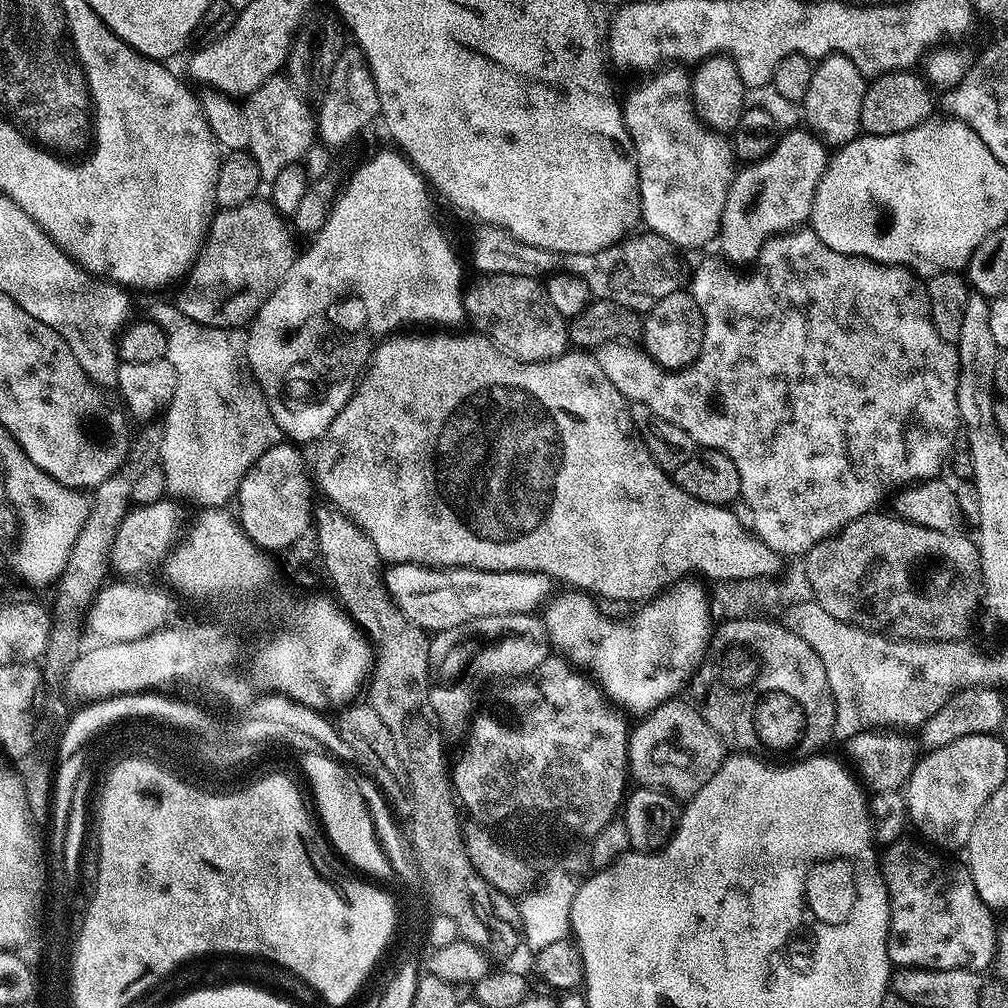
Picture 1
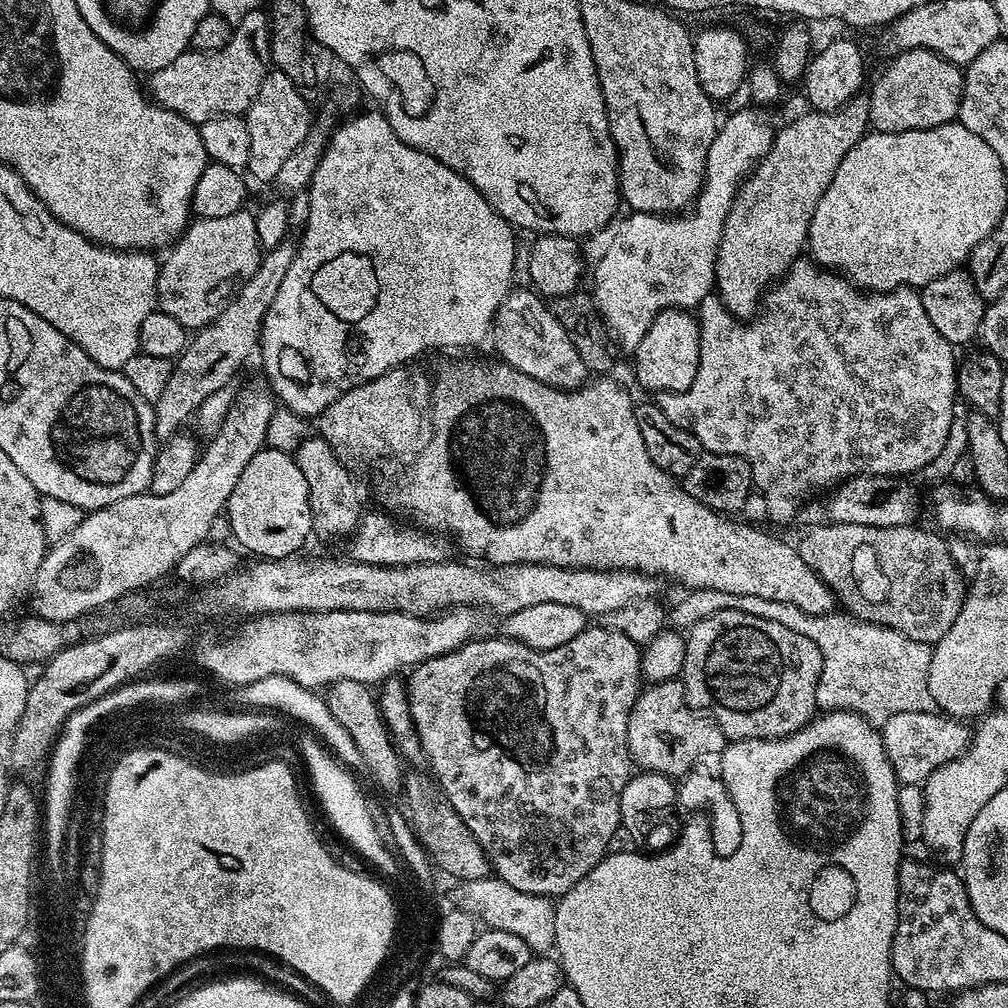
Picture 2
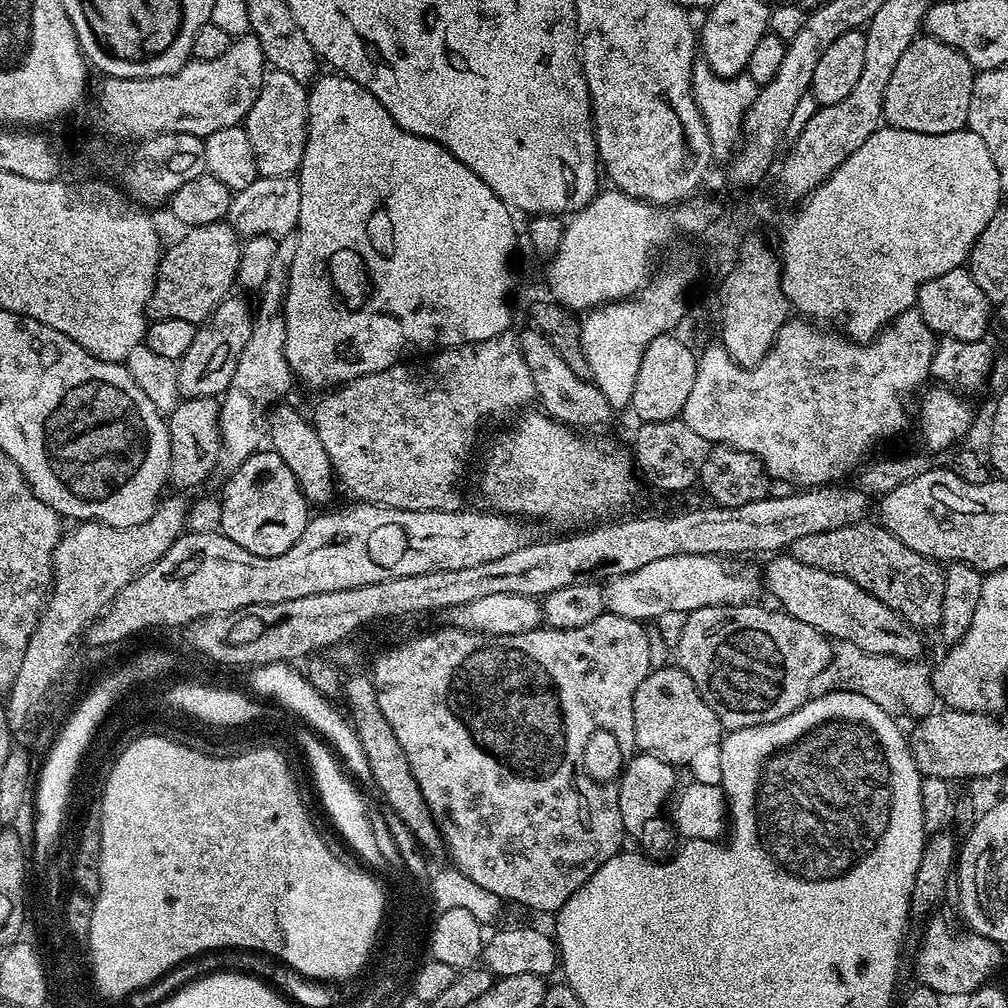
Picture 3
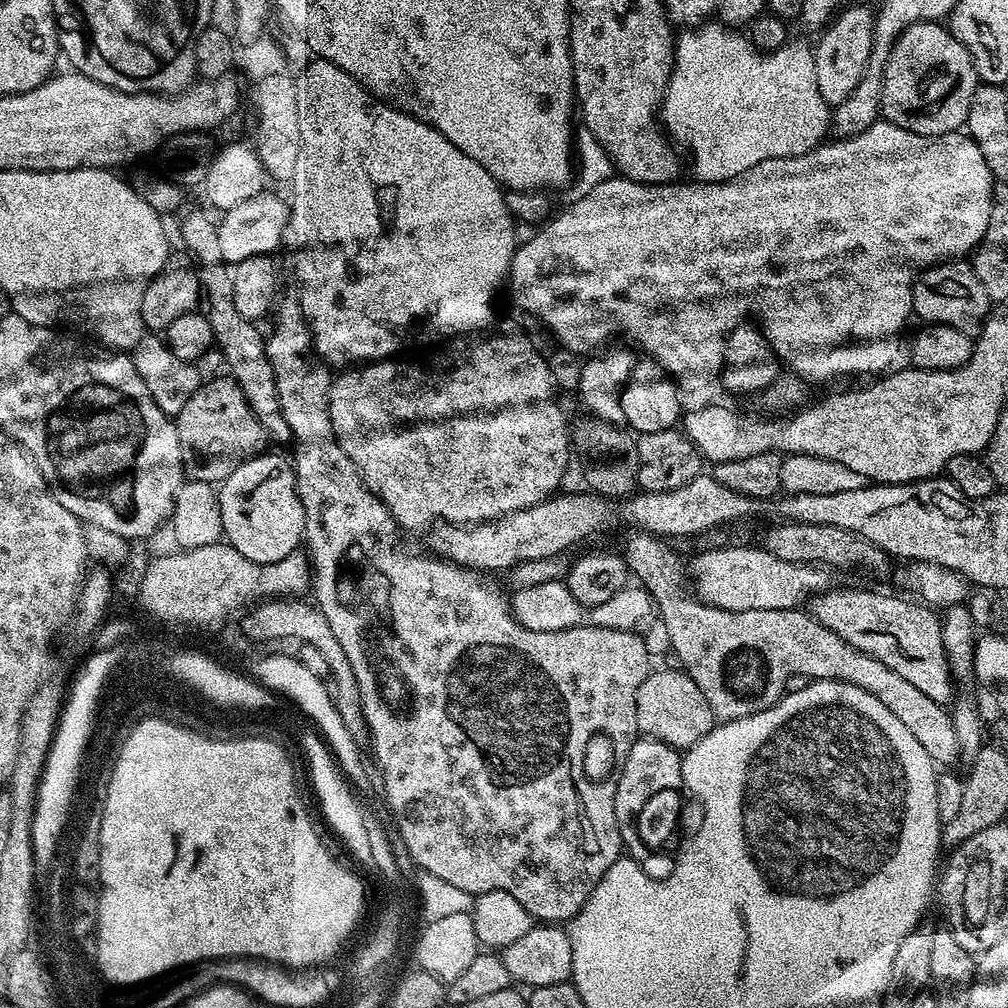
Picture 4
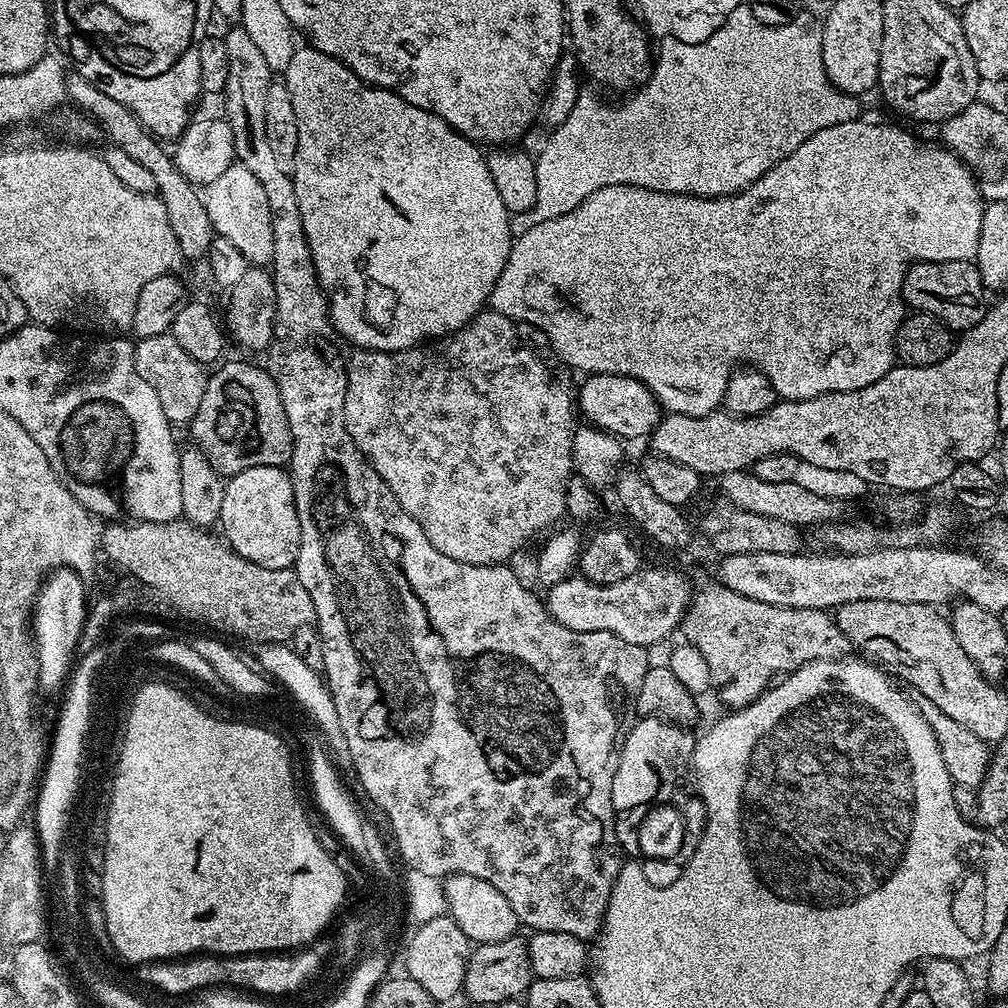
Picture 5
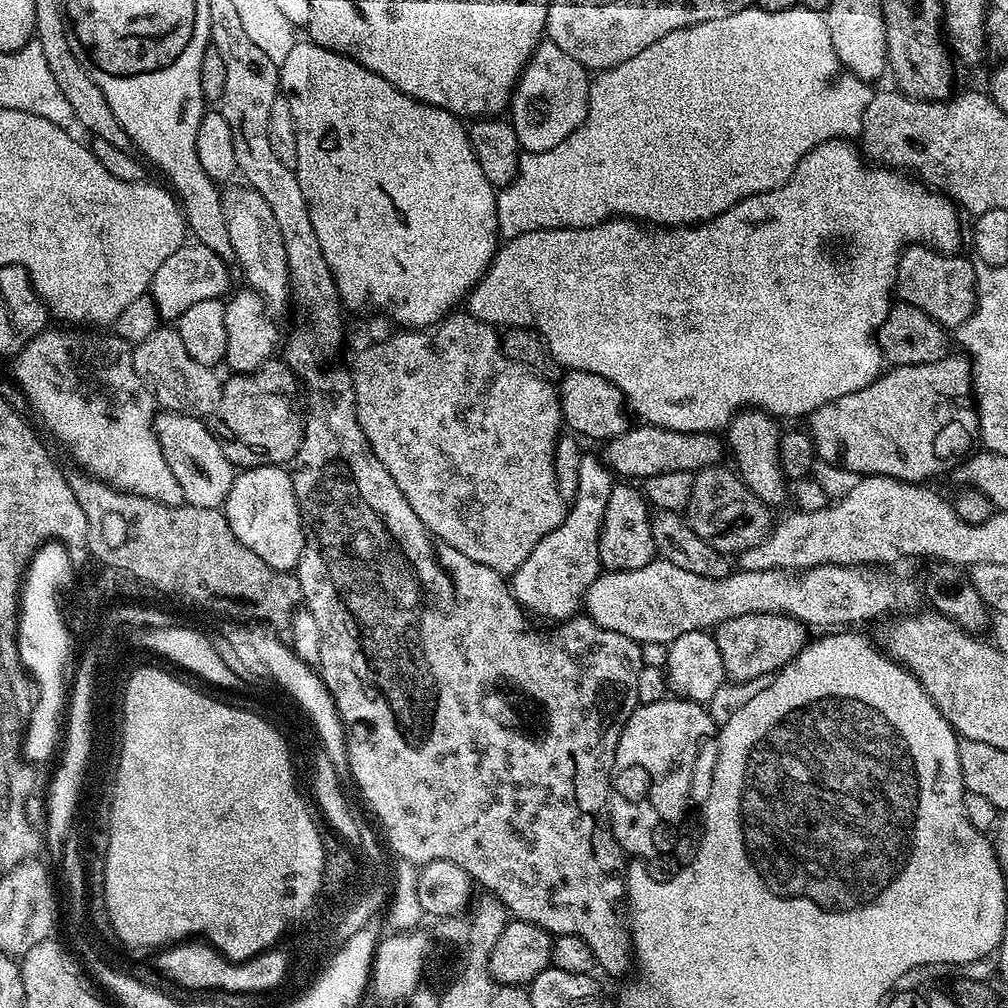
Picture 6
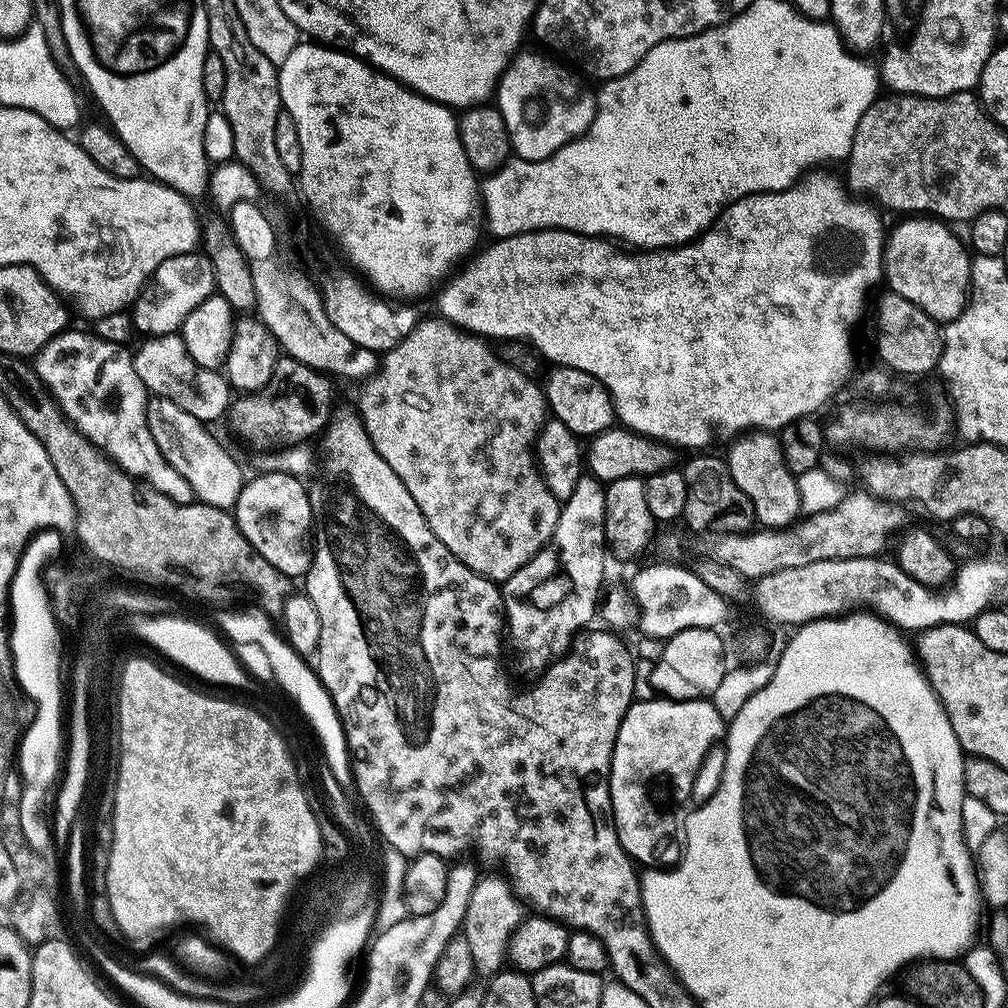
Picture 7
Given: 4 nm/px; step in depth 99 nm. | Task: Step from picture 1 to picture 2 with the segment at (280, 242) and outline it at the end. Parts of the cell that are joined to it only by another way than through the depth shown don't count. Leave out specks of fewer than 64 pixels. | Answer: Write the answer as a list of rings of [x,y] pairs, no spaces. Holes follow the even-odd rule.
[[[248,210],[226,214],[222,218],[193,219],[167,249],[168,257],[159,261],[160,273],[156,279],[156,308],[170,314],[189,330],[199,330],[212,324],[226,310],[238,285],[255,274],[260,265],[262,249],[258,242],[255,215]]]

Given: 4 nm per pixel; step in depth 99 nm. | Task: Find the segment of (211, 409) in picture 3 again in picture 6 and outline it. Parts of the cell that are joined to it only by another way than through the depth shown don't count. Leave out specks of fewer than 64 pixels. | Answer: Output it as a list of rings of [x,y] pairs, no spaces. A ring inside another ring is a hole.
[[[273,358],[266,361],[257,372],[237,372],[229,377],[229,380],[223,381],[220,401],[210,420],[212,433],[216,435],[222,454],[226,454],[228,461],[240,470],[271,464],[291,465],[304,437],[304,416],[296,413],[296,408],[292,405],[296,400],[298,381],[291,366],[285,364],[283,359]]]

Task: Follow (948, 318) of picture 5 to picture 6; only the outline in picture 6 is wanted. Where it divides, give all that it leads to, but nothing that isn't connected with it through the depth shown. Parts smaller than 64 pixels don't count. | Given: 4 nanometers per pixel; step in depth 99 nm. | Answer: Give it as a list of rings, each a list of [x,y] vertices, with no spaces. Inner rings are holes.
[[[927,244],[907,245],[896,267],[895,295],[903,303],[918,306],[918,310],[930,314],[945,329],[959,328],[976,309],[976,264],[960,255],[940,252]]]

